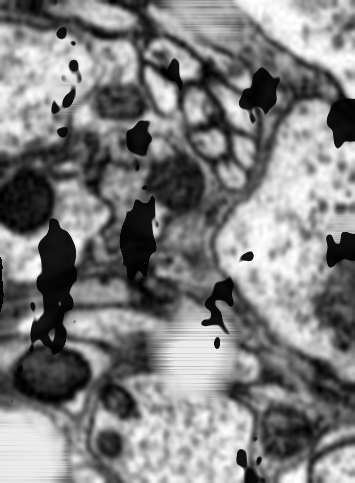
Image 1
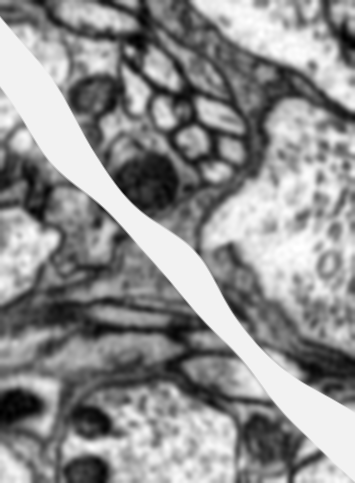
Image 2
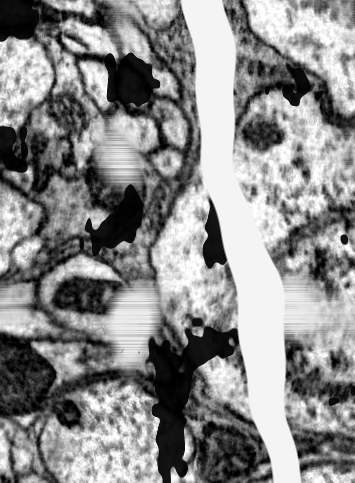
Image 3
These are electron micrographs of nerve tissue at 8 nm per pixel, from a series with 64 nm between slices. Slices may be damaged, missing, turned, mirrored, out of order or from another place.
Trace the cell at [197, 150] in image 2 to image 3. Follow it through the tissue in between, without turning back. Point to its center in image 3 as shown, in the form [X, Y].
[137, 131]

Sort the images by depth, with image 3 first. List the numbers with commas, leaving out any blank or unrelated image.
3, 1, 2

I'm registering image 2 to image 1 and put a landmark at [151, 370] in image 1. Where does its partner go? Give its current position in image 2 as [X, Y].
[131, 387]

